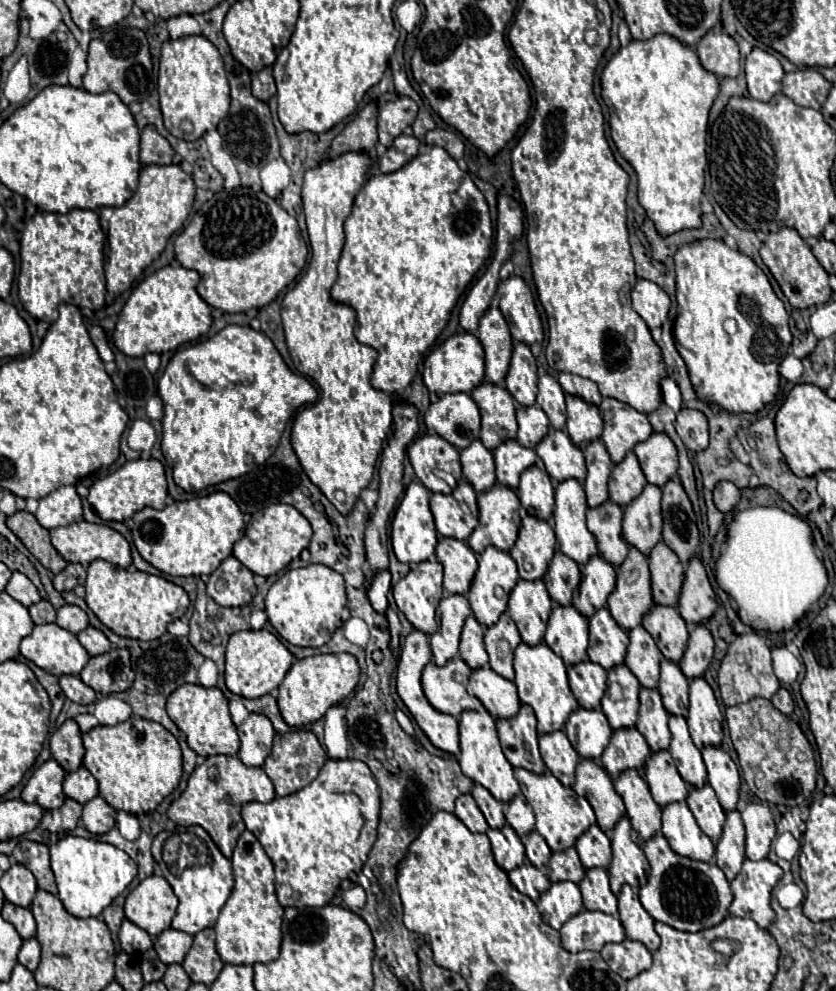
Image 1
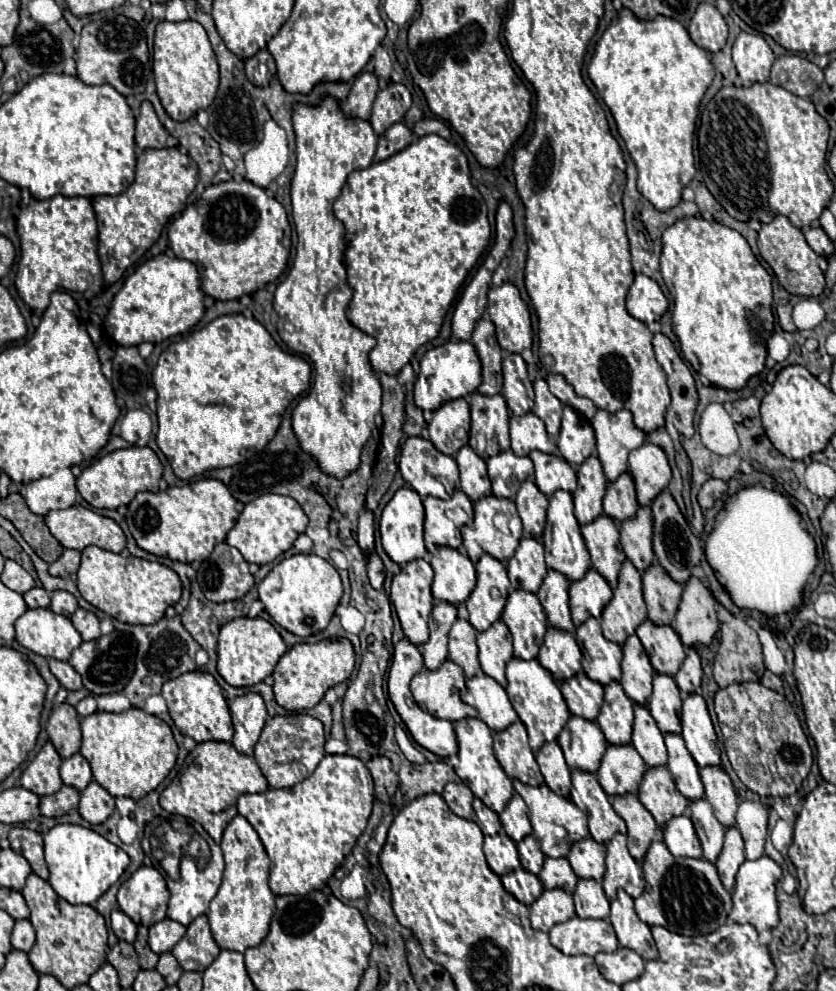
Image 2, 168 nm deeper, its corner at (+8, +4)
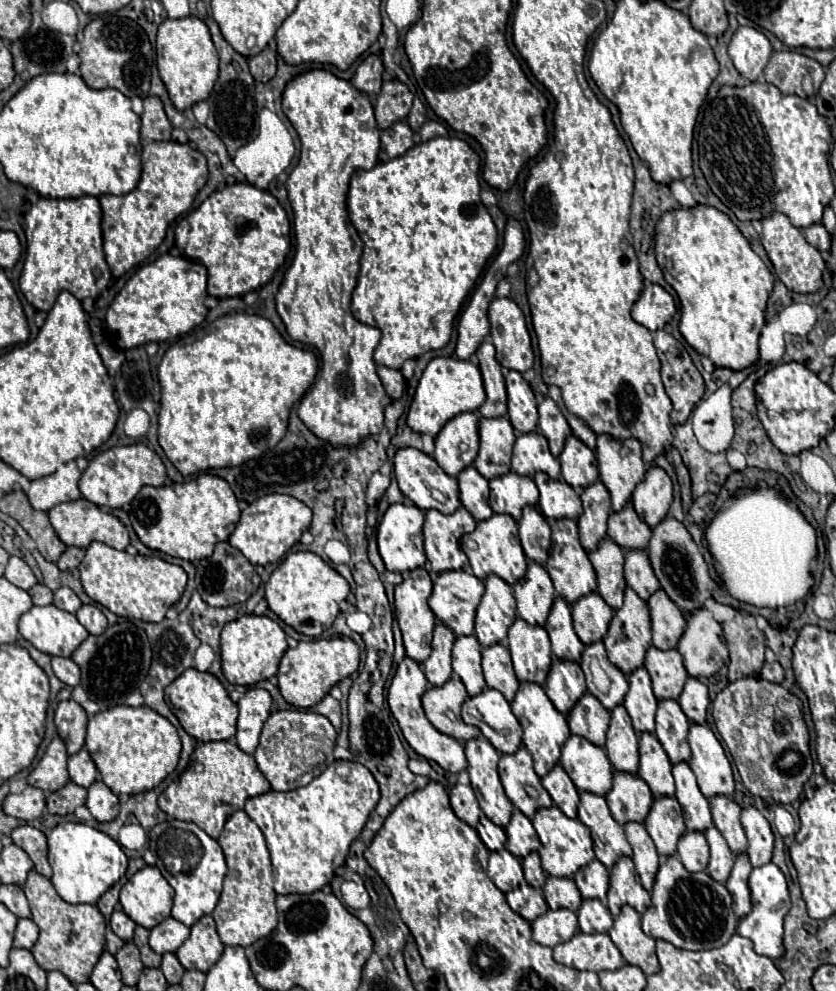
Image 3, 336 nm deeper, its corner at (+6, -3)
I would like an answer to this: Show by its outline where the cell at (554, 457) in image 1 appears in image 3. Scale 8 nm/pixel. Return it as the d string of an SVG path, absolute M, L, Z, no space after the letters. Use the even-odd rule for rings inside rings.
M537 473L533 481L541 493L537 507L545 519L577 519L581 515L581 499L573 487L553 481L545 473Z

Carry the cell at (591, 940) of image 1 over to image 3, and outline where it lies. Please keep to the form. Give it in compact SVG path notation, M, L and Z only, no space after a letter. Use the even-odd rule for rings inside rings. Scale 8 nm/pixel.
M577 933L571 941L553 947L553 959L581 971L615 971L625 965L623 955L605 933Z

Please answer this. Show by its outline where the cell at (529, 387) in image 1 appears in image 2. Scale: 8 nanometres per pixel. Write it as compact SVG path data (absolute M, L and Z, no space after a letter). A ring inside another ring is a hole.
M505 354L503 358L503 398L517 416L533 408L533 386L527 380L527 366L521 354Z

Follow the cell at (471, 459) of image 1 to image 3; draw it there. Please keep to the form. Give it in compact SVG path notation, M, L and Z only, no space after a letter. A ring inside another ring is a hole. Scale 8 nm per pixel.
M467 467L467 469L463 469L459 473L457 481L459 481L461 505L477 521L489 519L493 515L493 511L489 507L489 485L487 485L487 479L475 467Z

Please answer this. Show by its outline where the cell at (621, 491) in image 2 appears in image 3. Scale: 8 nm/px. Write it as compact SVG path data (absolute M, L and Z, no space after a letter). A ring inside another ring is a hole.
M627 503L623 511L609 515L609 539L613 539L619 547L629 551L647 549L651 539L651 527L637 517L633 505Z

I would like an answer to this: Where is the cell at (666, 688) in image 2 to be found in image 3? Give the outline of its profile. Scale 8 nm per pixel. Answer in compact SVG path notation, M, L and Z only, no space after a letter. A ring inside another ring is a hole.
M673 699L661 701L657 709L655 735L673 765L681 761L689 761L691 757L689 743L687 743L687 731L689 731L689 719L681 711L679 703Z

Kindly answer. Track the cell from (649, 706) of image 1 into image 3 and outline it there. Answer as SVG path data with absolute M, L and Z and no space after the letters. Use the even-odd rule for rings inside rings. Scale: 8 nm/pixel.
M639 735L639 755L639 777L649 785L653 797L673 797L675 783L671 775L671 763L655 735Z

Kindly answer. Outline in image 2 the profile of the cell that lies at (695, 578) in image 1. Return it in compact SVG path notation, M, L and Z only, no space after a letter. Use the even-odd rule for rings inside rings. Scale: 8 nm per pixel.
M691 576L683 584L683 600L671 626L679 634L681 642L687 646L709 644L713 640L719 628L719 620L715 614L715 598L697 576Z

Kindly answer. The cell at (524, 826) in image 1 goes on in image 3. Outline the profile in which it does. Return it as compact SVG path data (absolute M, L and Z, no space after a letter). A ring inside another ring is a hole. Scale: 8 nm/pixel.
M513 811L513 817L505 827L505 833L507 833L507 851L517 859L527 857L531 851L537 851L541 847L531 821L521 811Z

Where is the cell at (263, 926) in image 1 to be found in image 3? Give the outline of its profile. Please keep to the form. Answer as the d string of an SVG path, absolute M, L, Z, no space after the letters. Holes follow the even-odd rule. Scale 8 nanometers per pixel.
M235 811L233 815L227 817L225 827L217 841L223 847L229 871L223 881L219 903L213 911L213 919L217 923L217 931L223 945L249 947L251 943L269 935L277 927L277 909L275 909L277 893L273 889L273 867L265 835L249 819L245 811Z

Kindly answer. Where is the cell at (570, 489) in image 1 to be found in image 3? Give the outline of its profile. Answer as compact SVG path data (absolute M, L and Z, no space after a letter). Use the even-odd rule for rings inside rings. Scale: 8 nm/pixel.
M559 519L559 521L549 521L551 525L551 549L549 549L549 559L547 559L547 573L557 589L557 595L567 603L573 605L581 597L597 591L597 575L595 569L585 553L585 549L579 543L579 533L577 533L577 523L573 519Z

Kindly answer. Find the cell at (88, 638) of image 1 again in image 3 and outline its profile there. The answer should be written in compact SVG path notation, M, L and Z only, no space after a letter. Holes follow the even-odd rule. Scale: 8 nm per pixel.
M83 605L75 615L91 635L101 635L101 631L107 627L107 617L95 605Z

